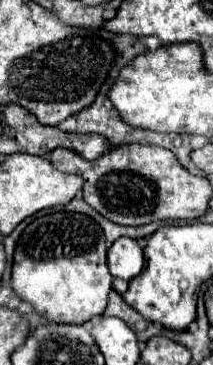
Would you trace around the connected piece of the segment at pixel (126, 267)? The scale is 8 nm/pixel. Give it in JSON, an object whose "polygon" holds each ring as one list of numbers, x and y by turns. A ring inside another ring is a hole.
{"polygon":[[122,236,108,248,108,268,114,278,132,280,144,266,144,254,136,240]]}

